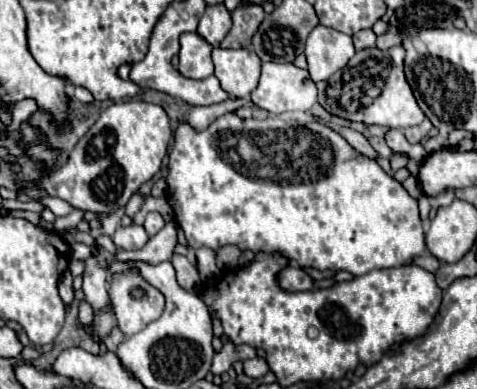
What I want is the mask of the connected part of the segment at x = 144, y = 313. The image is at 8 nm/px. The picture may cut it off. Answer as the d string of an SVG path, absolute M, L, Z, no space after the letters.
M129 270L129 274L115 274L109 280L109 296L115 308L115 316L119 322L119 328L123 334L135 334L137 330L143 330L149 322L155 322L165 306L165 298L157 288L145 288L145 280L135 274L135 270Z

